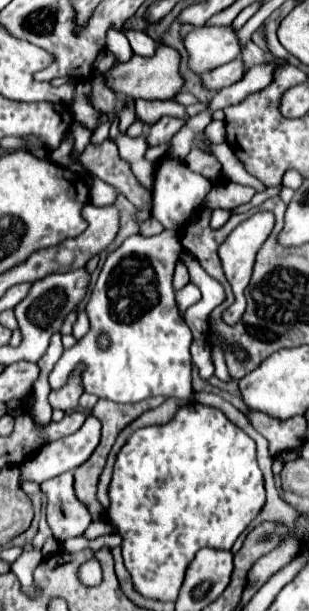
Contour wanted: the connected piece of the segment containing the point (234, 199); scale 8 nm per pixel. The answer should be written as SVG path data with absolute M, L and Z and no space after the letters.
M226 181L224 184L212 187L203 204L210 209L232 209L244 205L244 203L250 203L250 199L254 195L256 195L256 191L252 187Z

